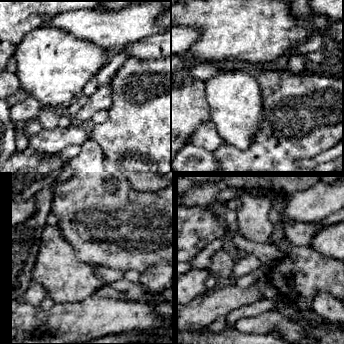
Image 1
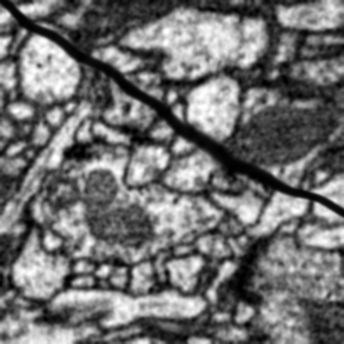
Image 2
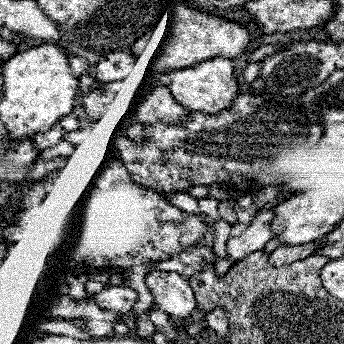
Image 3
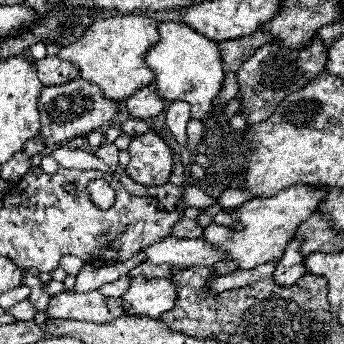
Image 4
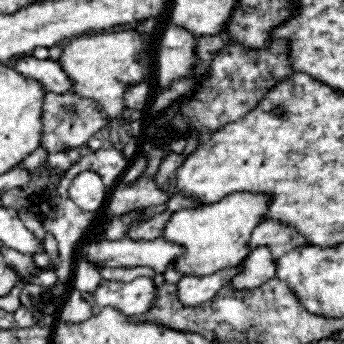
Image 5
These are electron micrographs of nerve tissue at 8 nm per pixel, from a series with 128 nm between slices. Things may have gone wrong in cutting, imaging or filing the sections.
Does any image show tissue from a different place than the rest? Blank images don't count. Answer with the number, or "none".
none

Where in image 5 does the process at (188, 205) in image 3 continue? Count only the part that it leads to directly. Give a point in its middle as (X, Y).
(55, 161)

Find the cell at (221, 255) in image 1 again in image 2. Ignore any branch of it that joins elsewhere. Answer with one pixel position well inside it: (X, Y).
(213, 245)

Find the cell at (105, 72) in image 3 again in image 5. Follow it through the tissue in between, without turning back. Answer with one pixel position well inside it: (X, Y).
(49, 74)

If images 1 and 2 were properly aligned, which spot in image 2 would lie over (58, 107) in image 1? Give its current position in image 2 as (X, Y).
(68, 95)

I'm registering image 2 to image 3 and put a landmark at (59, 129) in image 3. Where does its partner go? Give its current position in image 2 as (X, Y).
(58, 118)

